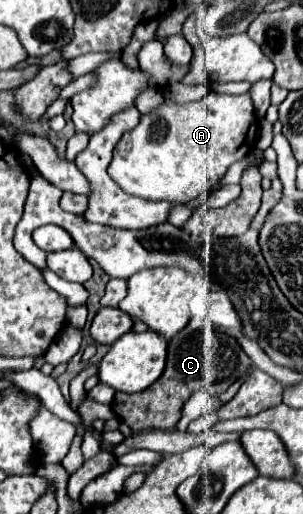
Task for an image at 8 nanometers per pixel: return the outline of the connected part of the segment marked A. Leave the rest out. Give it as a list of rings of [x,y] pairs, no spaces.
[[[210,91],[200,101],[176,103],[164,101],[146,115],[140,115],[140,123],[122,135],[114,149],[114,157],[108,165],[108,175],[130,195],[144,197],[150,201],[170,201],[170,203],[190,203],[200,193],[210,193],[220,179],[226,175],[226,169],[240,161],[250,151],[248,135],[258,131],[256,113],[252,107],[250,95],[222,95]]]

